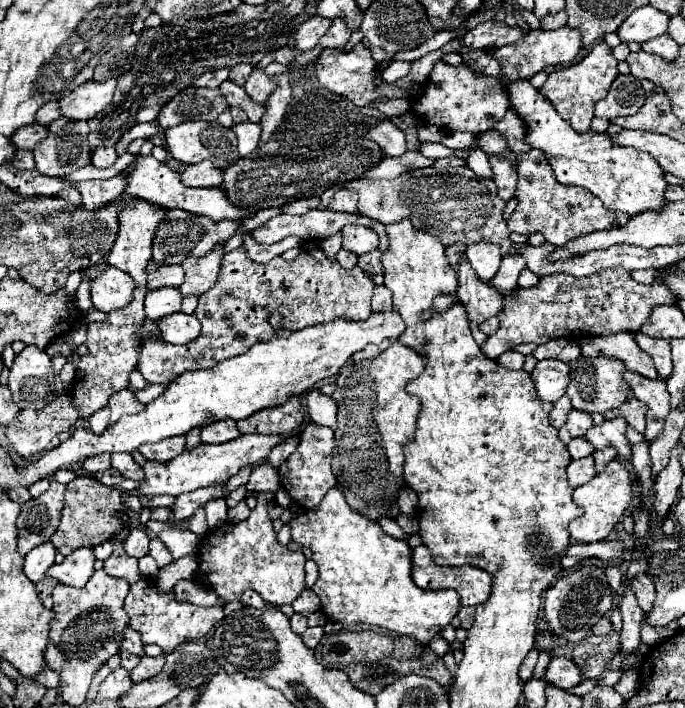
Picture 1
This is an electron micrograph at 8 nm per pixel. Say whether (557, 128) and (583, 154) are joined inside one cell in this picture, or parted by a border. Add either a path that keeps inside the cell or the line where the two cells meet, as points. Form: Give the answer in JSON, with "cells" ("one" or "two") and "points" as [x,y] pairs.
{"cells":"one","points":[[566,147]]}

